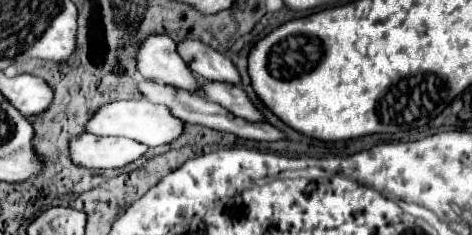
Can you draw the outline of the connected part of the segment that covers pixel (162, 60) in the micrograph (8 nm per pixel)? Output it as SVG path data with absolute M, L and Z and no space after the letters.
M152 34L144 40L138 52L138 72L144 78L186 90L200 92L200 82L196 74L186 66L186 62L176 52L176 46L170 38Z

